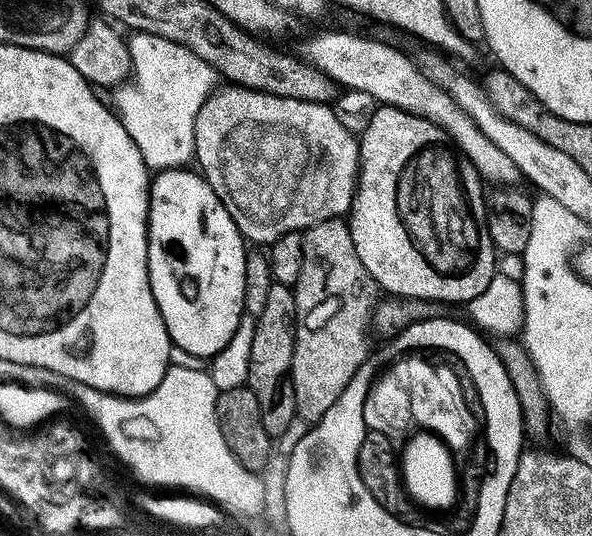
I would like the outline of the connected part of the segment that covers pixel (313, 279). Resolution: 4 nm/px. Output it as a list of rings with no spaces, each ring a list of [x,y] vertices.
[[[330,218],[324,222],[318,222],[310,226],[308,230],[302,231],[303,235],[303,259],[301,260],[301,276],[297,276],[294,284],[295,292],[295,343],[293,344],[293,364],[291,365],[291,379],[293,380],[293,396],[295,397],[295,413],[304,418],[310,424],[318,422],[321,416],[325,416],[325,412],[329,412],[329,408],[333,408],[333,404],[337,404],[337,400],[341,396],[341,392],[345,392],[345,388],[349,388],[349,380],[353,380],[353,376],[361,368],[361,364],[368,361],[367,354],[367,330],[372,329],[373,315],[377,303],[380,301],[381,294],[377,289],[375,282],[369,276],[369,272],[365,268],[365,264],[361,264],[361,256],[357,256],[357,248],[353,248],[353,236],[351,235],[350,225],[340,218]]]

